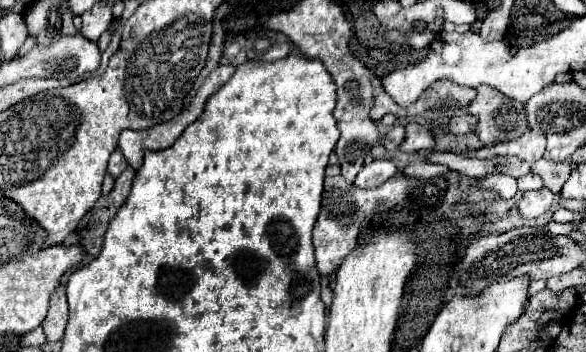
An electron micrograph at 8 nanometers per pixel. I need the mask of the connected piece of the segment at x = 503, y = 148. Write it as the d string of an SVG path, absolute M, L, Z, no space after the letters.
M527 130L523 136L511 142L497 142L497 146L483 146L479 152L467 152L467 156L489 158L489 156L519 156L521 160L533 164L545 152L545 136Z

